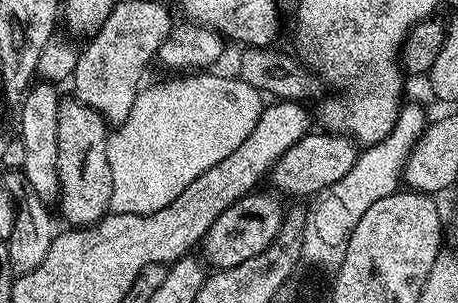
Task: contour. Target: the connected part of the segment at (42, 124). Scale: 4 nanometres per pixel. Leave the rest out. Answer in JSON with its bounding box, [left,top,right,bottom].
[19,81,62,204]

